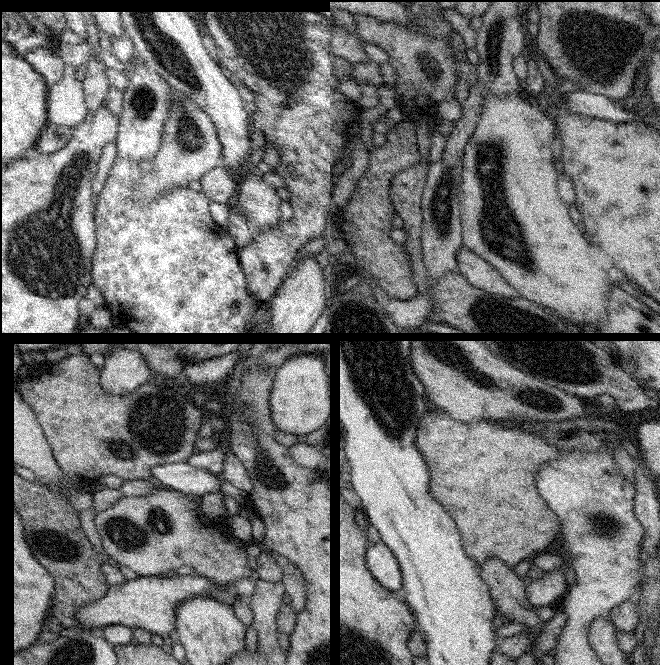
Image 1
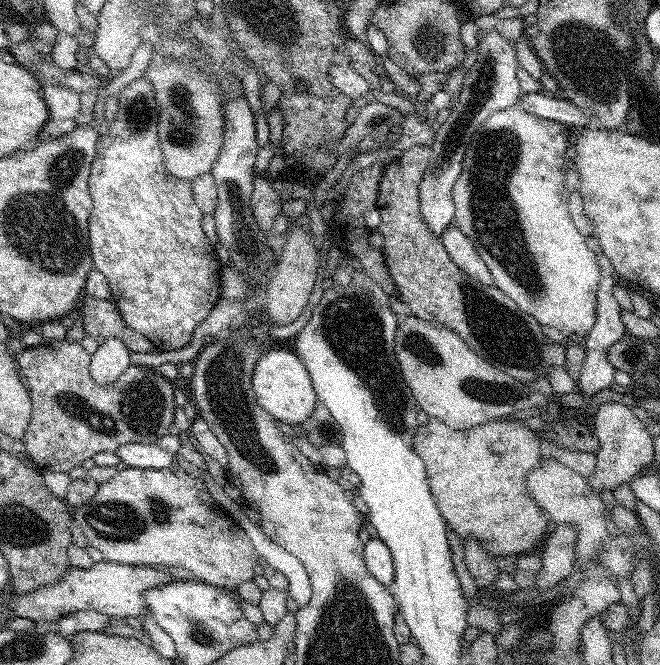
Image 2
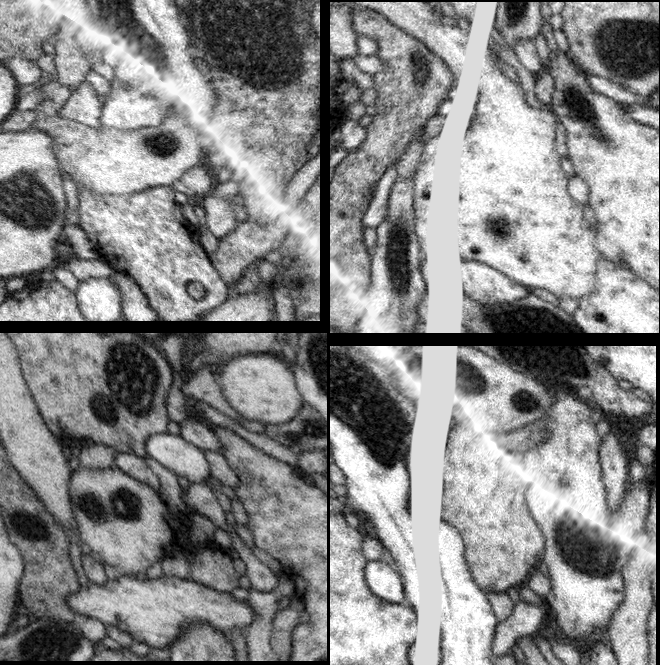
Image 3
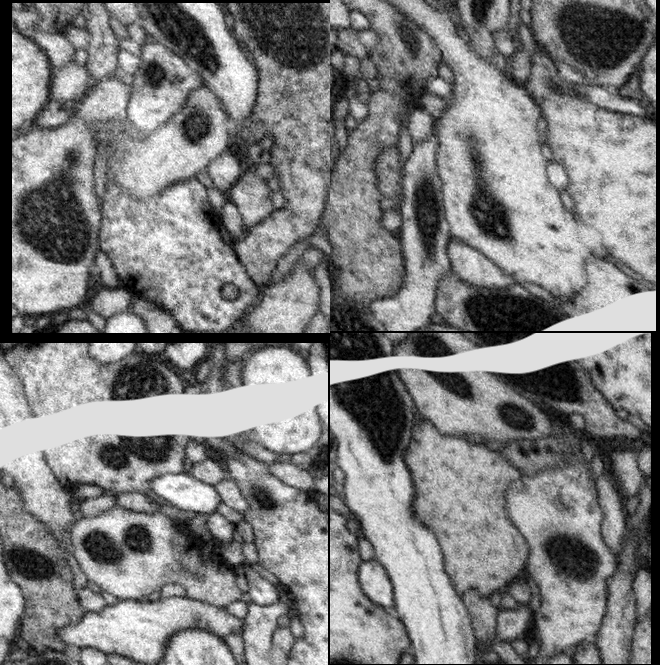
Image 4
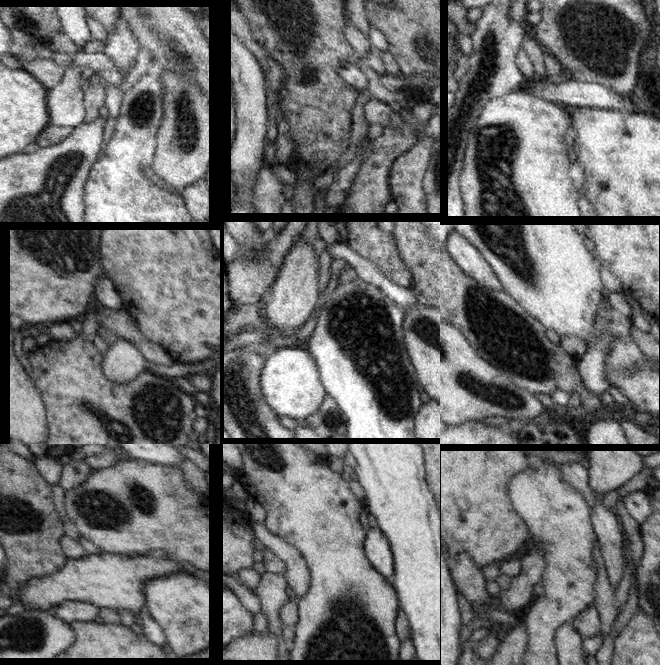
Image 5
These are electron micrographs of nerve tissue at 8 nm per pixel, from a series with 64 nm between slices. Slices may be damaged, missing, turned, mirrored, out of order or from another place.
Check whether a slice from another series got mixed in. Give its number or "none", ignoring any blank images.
none

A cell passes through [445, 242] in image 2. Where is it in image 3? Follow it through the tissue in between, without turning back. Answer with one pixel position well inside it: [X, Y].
[488, 287]

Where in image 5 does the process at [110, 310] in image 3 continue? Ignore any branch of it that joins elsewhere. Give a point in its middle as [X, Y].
[124, 361]

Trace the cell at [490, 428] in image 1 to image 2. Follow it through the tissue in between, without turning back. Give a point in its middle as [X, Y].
[478, 474]

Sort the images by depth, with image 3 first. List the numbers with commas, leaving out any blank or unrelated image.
3, 4, 1, 5, 2

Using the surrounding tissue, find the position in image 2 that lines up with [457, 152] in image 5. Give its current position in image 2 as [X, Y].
[453, 158]

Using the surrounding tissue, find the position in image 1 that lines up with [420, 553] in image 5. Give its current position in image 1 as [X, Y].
[433, 565]

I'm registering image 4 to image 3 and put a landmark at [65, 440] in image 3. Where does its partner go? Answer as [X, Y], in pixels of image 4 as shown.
[75, 487]

